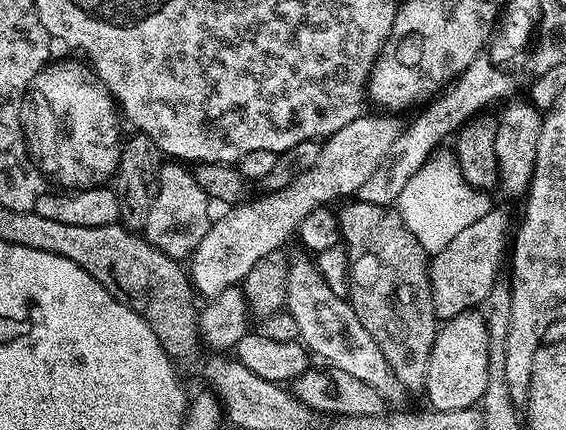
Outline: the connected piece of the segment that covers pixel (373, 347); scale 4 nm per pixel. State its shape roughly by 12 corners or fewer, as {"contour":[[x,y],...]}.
{"contour":[[310,258],[290,260],[285,310],[324,364],[402,404],[377,341]]}

